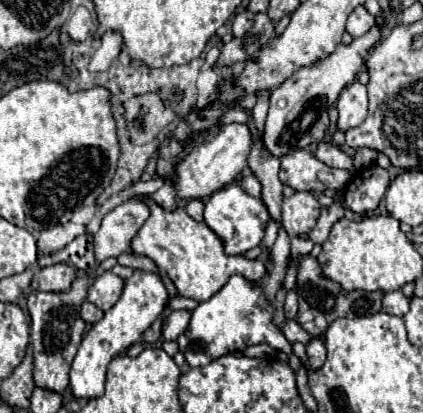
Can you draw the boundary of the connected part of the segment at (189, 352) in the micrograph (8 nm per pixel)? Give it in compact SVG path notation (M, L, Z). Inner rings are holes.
M232 276L210 300L200 302L196 310L192 310L192 318L188 328L178 336L178 348L190 366L206 366L212 360L234 352L246 350L254 344L268 344L274 350L282 350L290 356L292 368L298 372L300 360L294 356L290 342L284 338L282 330L274 324L274 302L270 302L264 294L260 282L246 282L244 276Z

